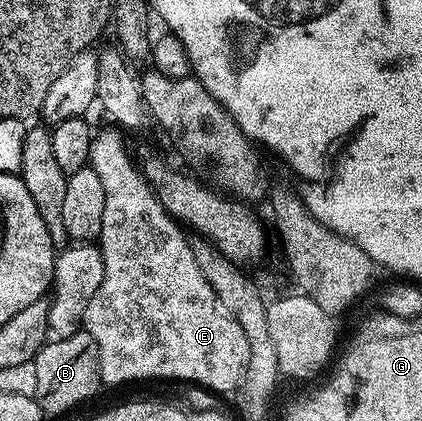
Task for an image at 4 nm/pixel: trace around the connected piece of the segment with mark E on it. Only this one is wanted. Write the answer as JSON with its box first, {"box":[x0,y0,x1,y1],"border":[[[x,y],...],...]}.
{"box":[83,127,249,393],"border":[[[114,127],[107,128],[104,132],[96,131],[91,138],[91,158],[89,166],[101,178],[101,187],[105,189],[105,215],[101,218],[101,234],[97,241],[97,247],[103,259],[103,277],[101,286],[97,286],[97,294],[89,298],[89,306],[85,310],[83,328],[97,342],[99,351],[99,378],[104,385],[107,384],[127,384],[130,380],[192,380],[195,384],[204,384],[207,388],[212,388],[215,392],[234,393],[239,385],[243,383],[243,375],[249,362],[249,344],[245,342],[245,334],[241,331],[241,326],[221,306],[217,294],[213,294],[213,286],[205,282],[205,274],[201,274],[201,269],[197,267],[197,261],[193,258],[191,241],[185,235],[184,229],[180,227],[174,216],[161,206],[161,202],[155,197],[155,192],[151,188],[151,183],[144,178],[142,171],[131,161],[131,152],[127,149],[127,144],[123,141],[124,133]]]}

